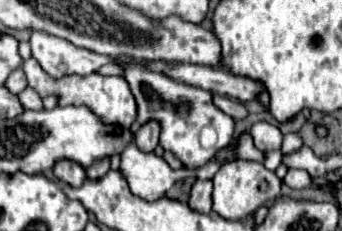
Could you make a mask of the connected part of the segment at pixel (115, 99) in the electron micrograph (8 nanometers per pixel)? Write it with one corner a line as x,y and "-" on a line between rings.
34,59
24,61
22,69
26,73
28,85
40,97
48,97
48,95
58,97
58,105
86,105
94,115
100,117
100,121
106,121
106,125
118,125
122,129
128,129
134,123
134,119
136,119
136,101
134,101
134,95
130,93
130,87
128,87
124,77
100,75
100,73
94,71
94,73
90,73
86,77
70,75
70,77
54,79

